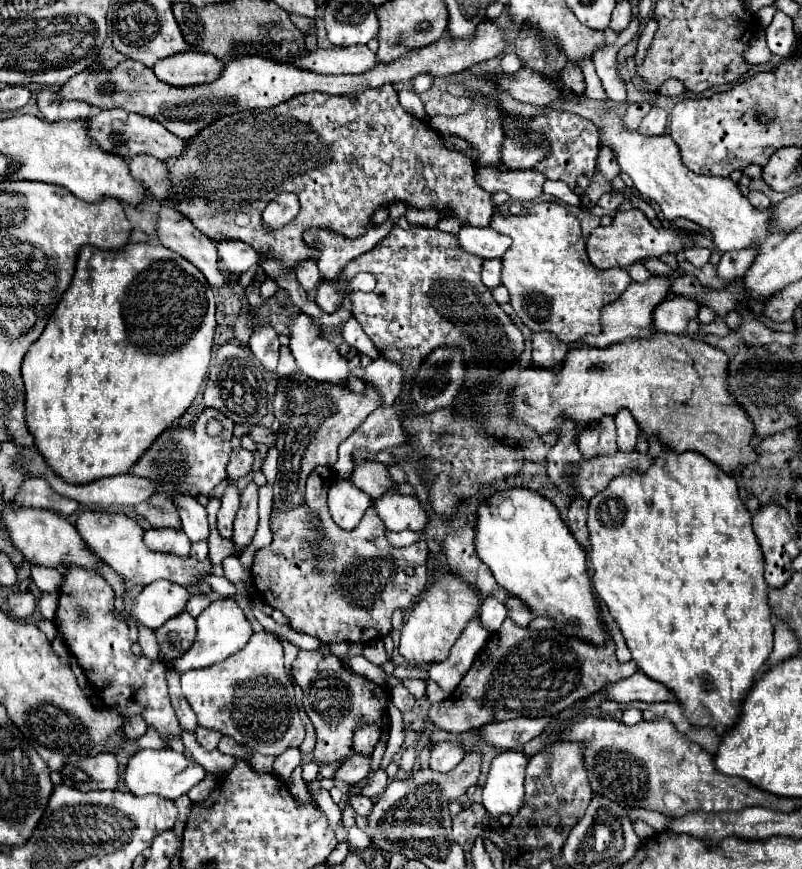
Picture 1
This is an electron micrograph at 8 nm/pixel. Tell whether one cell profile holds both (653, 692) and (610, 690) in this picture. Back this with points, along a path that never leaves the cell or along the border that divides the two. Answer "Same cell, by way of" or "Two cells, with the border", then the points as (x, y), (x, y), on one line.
Same cell, by way of (651, 687)

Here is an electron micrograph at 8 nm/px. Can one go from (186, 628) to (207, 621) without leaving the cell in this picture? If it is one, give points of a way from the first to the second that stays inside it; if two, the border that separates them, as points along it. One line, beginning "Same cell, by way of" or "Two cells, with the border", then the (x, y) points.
Two cells, with the border (168, 663), (172, 660), (177, 660), (179, 657), (182, 657), (192, 647), (192, 644), (196, 639), (197, 632), (196, 619)

